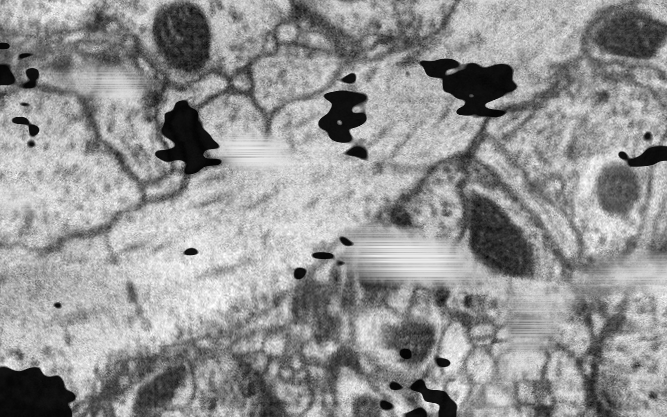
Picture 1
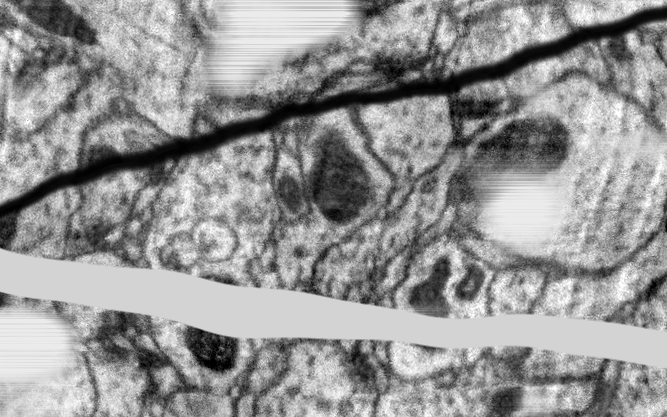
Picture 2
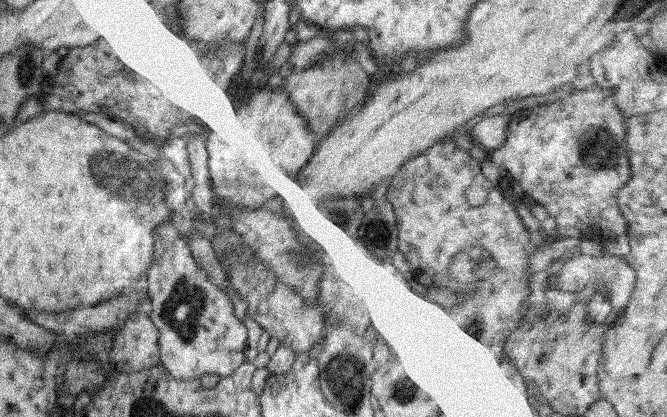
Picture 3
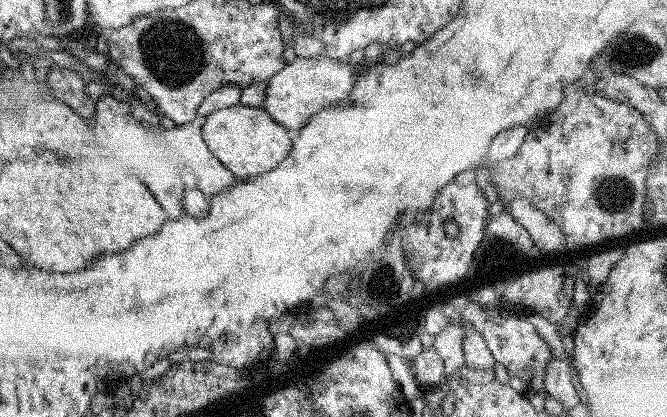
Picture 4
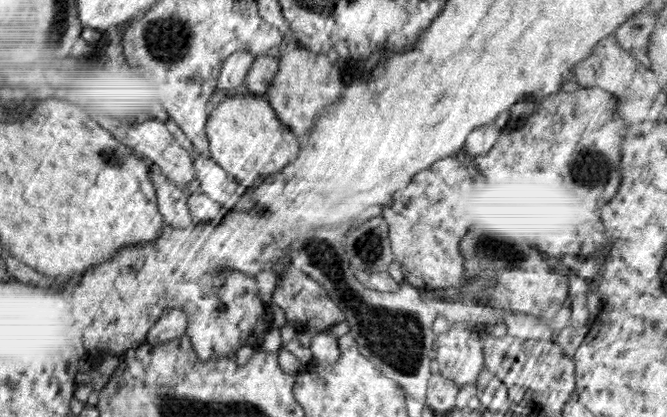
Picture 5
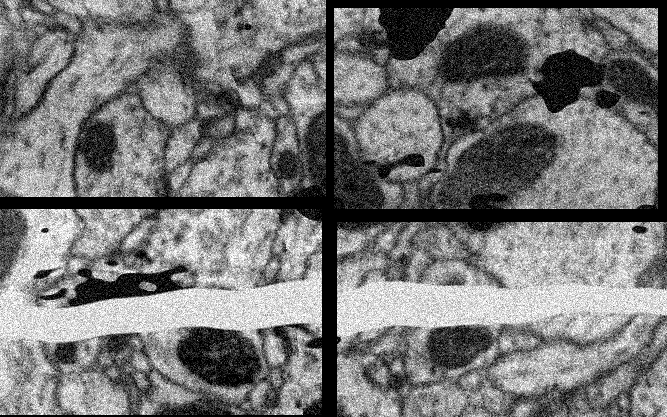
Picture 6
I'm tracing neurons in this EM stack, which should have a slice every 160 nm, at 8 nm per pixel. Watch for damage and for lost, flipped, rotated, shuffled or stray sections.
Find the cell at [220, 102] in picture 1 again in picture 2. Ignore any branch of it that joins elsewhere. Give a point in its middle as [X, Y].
[412, 124]

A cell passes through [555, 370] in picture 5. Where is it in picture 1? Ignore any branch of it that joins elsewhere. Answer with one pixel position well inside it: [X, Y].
[526, 362]

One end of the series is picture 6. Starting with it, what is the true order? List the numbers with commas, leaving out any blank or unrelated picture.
6, 2, 3, 5, 4, 1

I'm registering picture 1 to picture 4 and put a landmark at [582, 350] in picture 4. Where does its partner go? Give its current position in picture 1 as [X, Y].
[588, 361]

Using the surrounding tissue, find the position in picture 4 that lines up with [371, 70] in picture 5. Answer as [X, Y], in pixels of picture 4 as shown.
[388, 80]

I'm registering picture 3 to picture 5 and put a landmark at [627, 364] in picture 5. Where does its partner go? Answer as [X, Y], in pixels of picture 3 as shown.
[654, 347]

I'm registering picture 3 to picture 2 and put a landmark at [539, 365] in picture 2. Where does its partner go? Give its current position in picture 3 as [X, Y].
[109, 381]

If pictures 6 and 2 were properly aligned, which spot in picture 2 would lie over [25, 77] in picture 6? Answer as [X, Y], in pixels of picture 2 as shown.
[32, 101]

